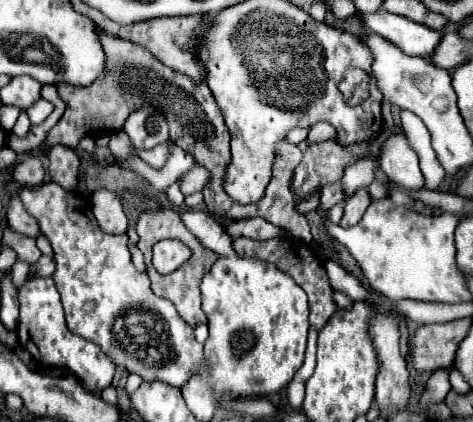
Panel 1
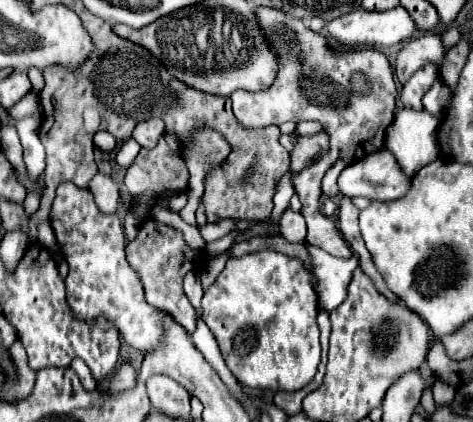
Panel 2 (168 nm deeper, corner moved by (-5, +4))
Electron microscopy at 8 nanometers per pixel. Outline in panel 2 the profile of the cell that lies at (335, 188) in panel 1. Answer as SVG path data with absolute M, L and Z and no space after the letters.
M389 149L375 151L351 163L339 175L339 189L341 189L341 195L345 197L367 197L373 201L393 201L393 199L403 197L409 191L409 185L411 185L409 177L405 177L397 159L393 157L393 153L389 153Z

